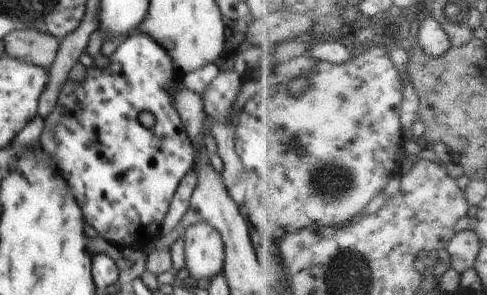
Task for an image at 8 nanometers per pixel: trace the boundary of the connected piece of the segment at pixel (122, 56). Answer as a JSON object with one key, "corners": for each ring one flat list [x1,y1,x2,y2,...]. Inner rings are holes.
{"corners":[[135,33,117,47,108,59,107,67,99,69,93,64,86,68,82,82,67,78,55,109,44,119,39,141,41,149,53,157,87,224,117,247,139,250,159,237,161,222,168,213,179,183,196,165,192,141,169,93,178,78,169,53,149,35],[142,111,155,115,155,125,151,129,139,122]]}

